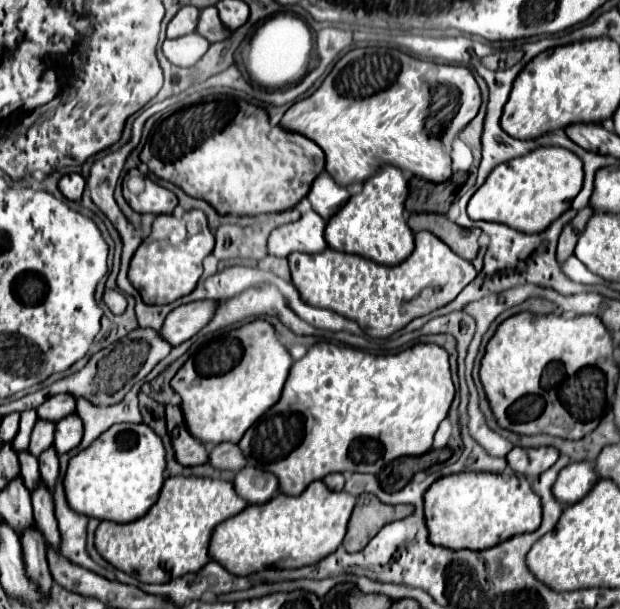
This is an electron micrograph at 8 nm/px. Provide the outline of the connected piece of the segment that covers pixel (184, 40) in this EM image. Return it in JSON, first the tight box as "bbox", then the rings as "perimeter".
{"bbox":[164,32,210,68],"perimeter":[[[192,32],[192,34],[186,34],[186,36],[180,36],[180,38],[174,38],[174,40],[164,40],[164,56],[176,64],[176,66],[182,66],[182,68],[188,68],[188,66],[194,66],[208,50],[210,42],[200,36],[198,32]]]}

